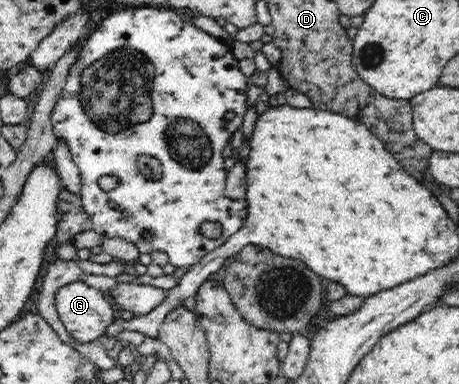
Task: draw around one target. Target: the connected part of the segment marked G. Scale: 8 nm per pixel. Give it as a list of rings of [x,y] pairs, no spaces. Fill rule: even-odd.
[[[82,281],[59,287],[54,293],[54,301],[58,319],[64,324],[68,335],[80,343],[90,343],[104,335],[108,324],[116,317],[112,300],[100,290]]]

